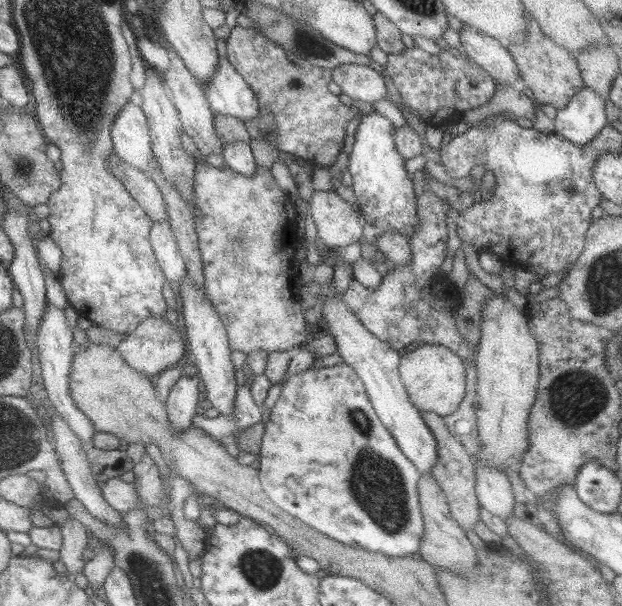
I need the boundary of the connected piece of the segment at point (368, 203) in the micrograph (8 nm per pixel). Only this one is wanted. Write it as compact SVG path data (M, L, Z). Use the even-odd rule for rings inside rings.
M376 110L370 112L361 118L349 154L350 164L346 170L352 175L355 195L365 212L362 240L373 245L388 230L410 238L419 225L414 184L412 177L406 173L405 158L396 150L396 131L388 118Z

